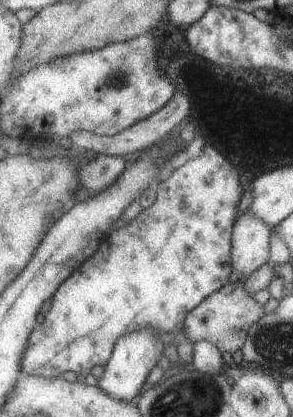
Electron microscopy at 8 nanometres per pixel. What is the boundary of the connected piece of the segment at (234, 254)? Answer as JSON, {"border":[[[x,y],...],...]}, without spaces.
{"border":[[[248,213],[239,215],[230,234],[229,266],[238,277],[249,276],[268,261],[270,228]]]}

